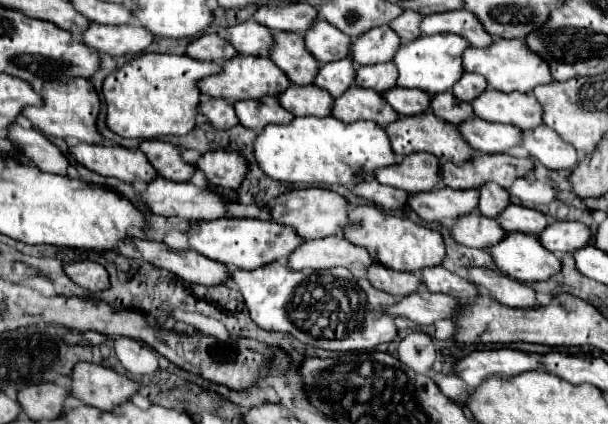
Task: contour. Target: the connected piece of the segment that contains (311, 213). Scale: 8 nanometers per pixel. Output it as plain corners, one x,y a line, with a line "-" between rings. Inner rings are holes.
305,188
305,190
293,190
287,194
281,194
271,206
271,218
275,222
297,228
297,234
305,240
337,236
351,224
347,198
325,188

